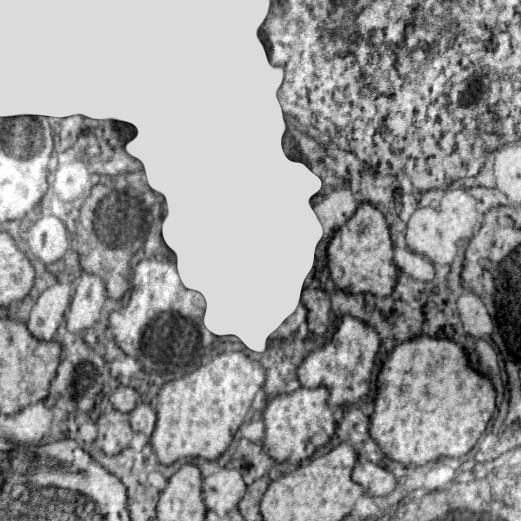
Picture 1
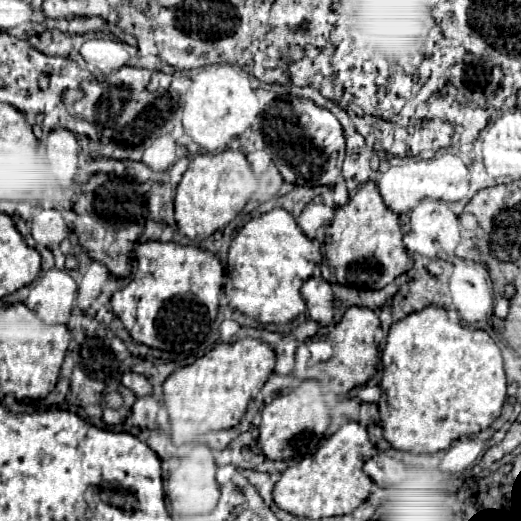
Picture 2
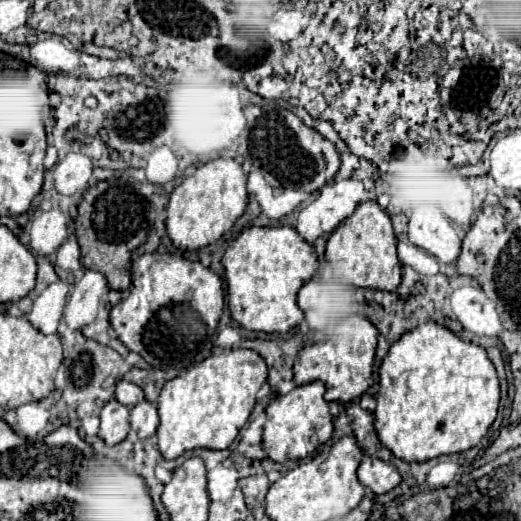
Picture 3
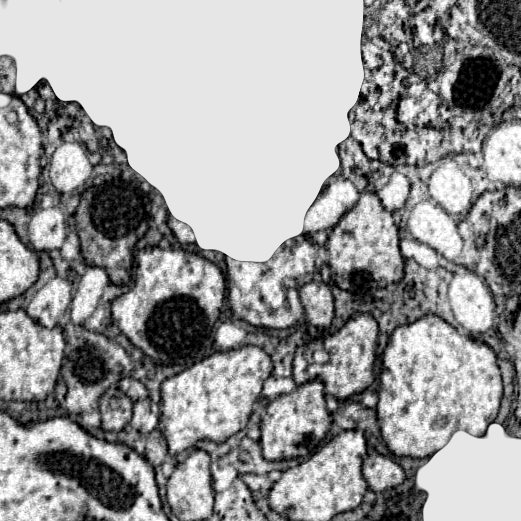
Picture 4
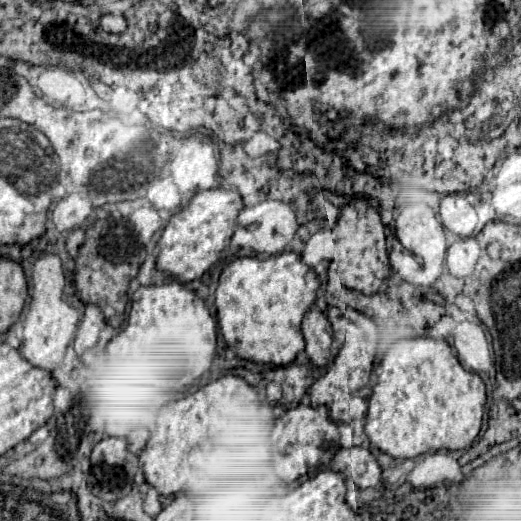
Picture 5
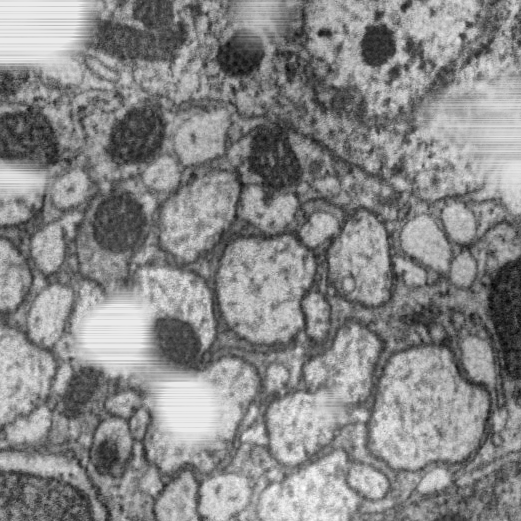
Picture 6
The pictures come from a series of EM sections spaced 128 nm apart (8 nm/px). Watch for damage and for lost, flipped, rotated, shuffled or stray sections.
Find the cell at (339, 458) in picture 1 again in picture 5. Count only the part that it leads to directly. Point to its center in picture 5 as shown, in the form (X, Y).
(314, 520)

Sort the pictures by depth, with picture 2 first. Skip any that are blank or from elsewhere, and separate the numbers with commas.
2, 4, 3, 1, 6, 5

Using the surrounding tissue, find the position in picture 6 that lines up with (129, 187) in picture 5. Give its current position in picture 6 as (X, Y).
(128, 172)

